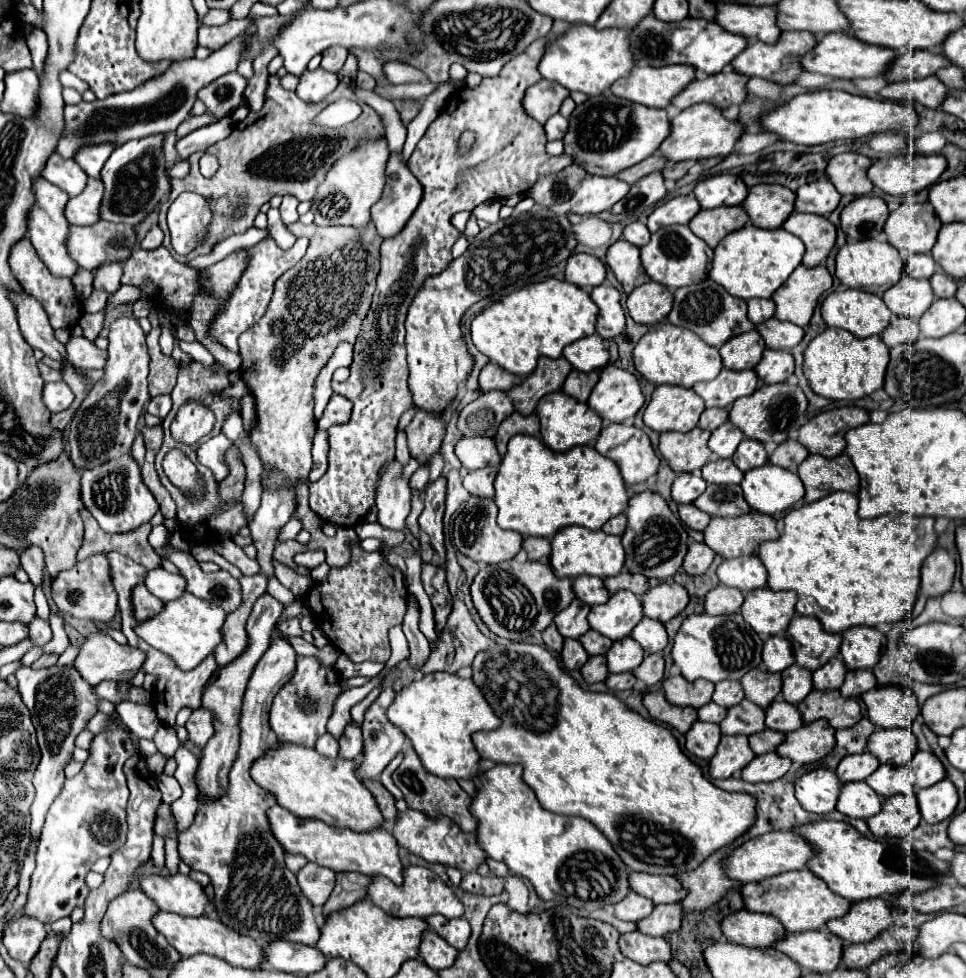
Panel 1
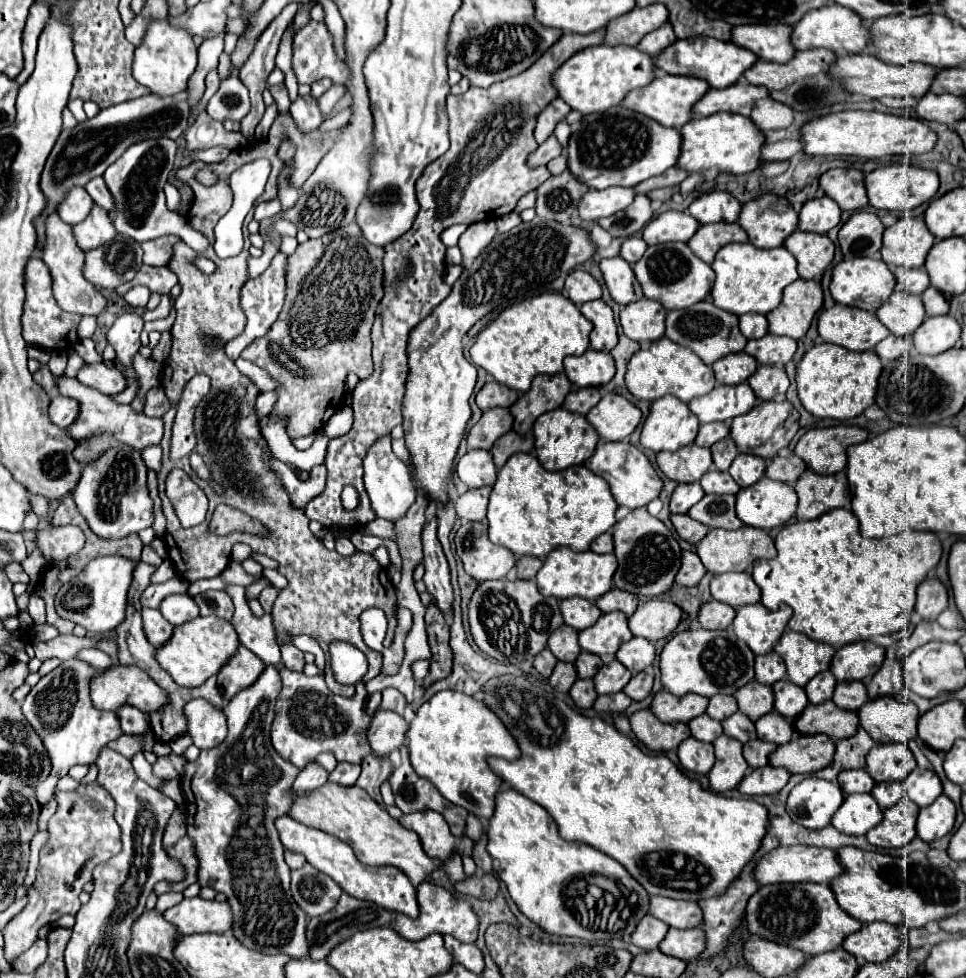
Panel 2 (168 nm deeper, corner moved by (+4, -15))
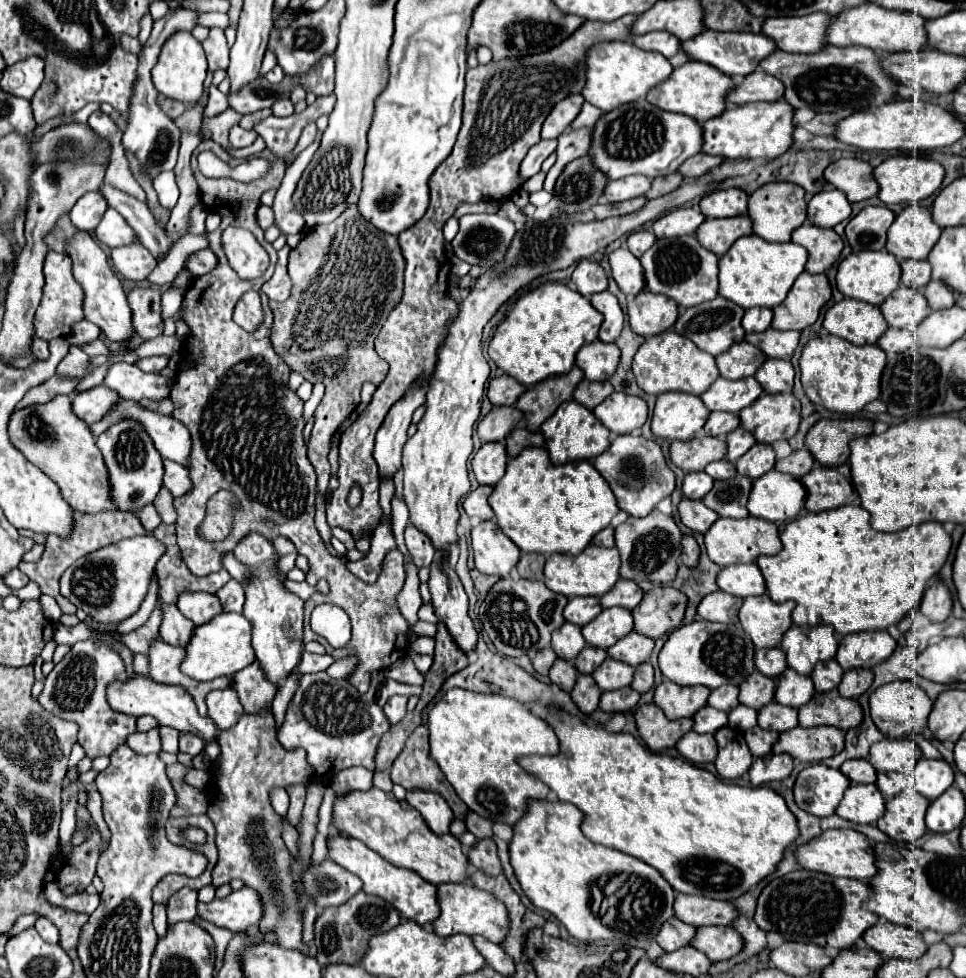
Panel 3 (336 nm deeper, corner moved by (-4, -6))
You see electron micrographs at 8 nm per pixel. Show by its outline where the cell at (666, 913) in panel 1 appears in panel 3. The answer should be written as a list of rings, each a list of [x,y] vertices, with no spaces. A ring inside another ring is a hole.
[[[699,926],[691,940],[691,946],[707,954],[709,960],[717,962],[717,960],[735,956],[743,946],[743,938],[731,926],[729,928],[727,926]]]

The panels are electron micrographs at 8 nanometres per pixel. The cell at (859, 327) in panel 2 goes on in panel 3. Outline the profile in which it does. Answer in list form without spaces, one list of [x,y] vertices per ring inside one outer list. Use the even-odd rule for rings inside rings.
[[[851,298],[833,304],[825,312],[823,326],[831,334],[851,344],[875,344],[877,338],[881,338],[881,334],[887,330],[887,322],[879,306]]]

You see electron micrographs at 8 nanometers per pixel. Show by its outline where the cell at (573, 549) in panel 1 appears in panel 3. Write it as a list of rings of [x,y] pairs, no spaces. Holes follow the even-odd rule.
[[[589,544],[581,554],[569,556],[569,554],[553,554],[545,562],[545,584],[549,590],[559,592],[567,598],[575,596],[603,596],[607,590],[613,588],[613,584],[619,580],[619,550],[617,548],[603,548]]]

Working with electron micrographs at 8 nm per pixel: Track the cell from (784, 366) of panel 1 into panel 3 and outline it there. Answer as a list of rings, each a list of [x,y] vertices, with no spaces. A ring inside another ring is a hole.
[[[769,358],[765,362],[765,366],[761,366],[761,370],[757,370],[755,378],[765,392],[779,394],[779,392],[785,392],[787,388],[793,386],[795,370],[793,370],[793,364],[789,360]]]

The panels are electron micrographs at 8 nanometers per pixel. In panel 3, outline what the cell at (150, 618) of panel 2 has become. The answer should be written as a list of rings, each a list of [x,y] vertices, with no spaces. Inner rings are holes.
[[[159,604],[159,608],[163,610],[163,620],[161,620],[161,628],[159,628],[159,636],[163,642],[171,644],[171,646],[185,646],[185,642],[189,642],[195,624],[189,622],[189,618],[185,618],[179,608],[175,604]]]

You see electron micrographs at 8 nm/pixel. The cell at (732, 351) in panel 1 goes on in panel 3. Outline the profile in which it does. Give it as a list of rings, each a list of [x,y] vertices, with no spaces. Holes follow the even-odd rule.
[[[749,342],[733,344],[727,352],[717,356],[717,366],[723,378],[727,380],[741,380],[753,376],[757,368],[767,360],[767,356]]]

